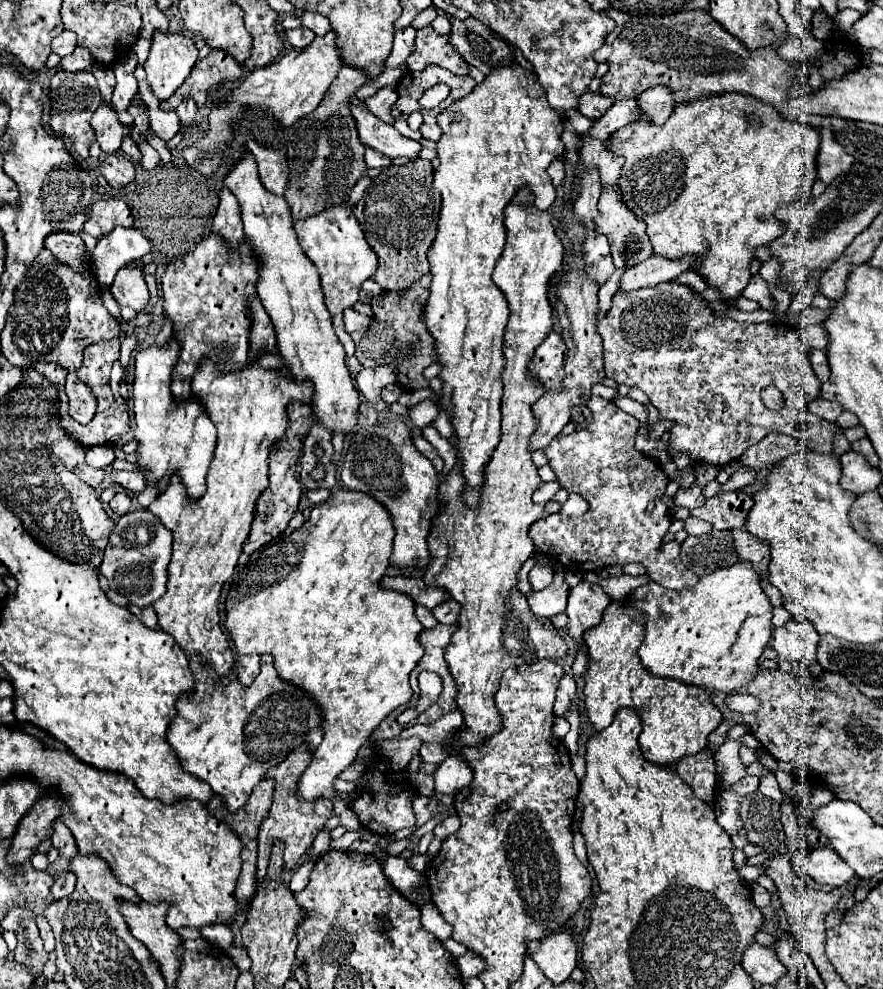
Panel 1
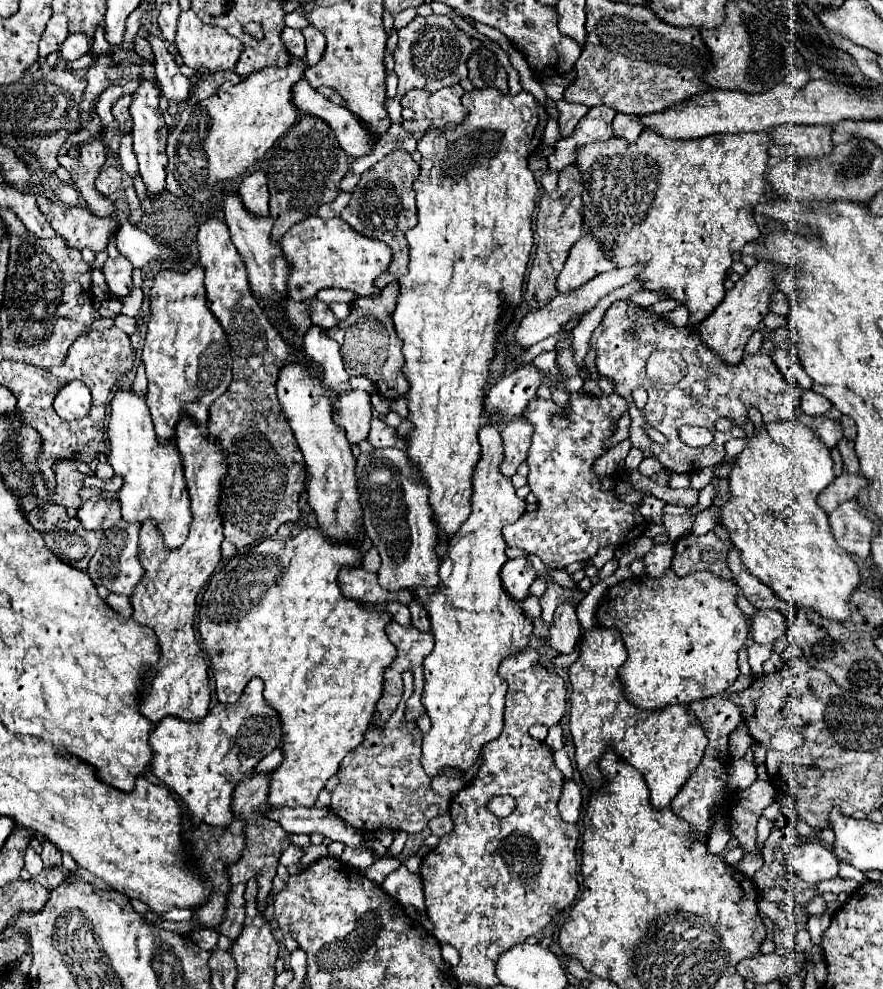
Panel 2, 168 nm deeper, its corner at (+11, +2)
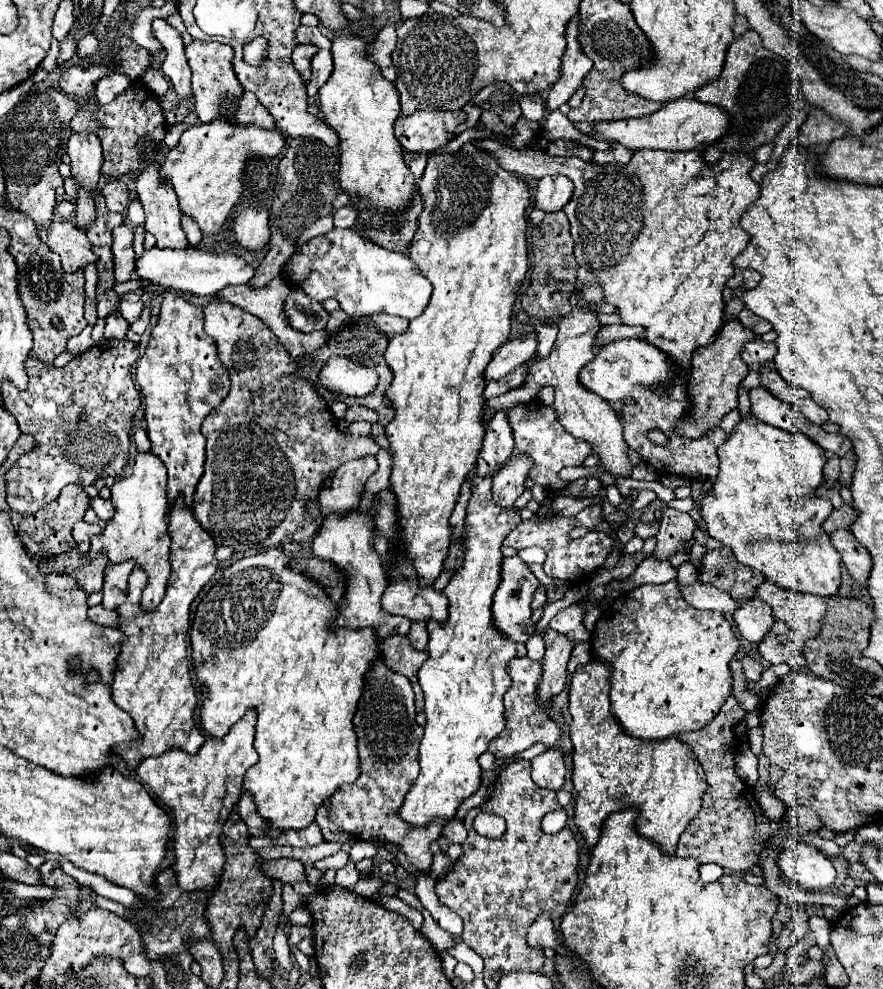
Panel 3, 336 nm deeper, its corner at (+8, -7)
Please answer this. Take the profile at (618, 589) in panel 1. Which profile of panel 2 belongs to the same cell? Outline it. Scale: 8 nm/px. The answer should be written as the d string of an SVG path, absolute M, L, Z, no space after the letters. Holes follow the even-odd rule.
M559 569L559 571L549 571L549 577L551 577L553 581L557 581L559 585L563 585L563 587L569 587L569 589L579 589L577 585L573 585L573 579L569 577L569 573L567 573L565 569Z

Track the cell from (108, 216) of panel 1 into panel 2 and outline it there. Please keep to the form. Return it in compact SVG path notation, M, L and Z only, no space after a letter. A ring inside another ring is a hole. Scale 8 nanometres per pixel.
M43 195L37 197L37 207L45 215L45 219L51 223L55 233L67 241L67 247L75 247L79 251L85 249L85 247L89 247L95 253L103 251L107 247L107 243L109 243L111 233L117 227L115 219L97 219L95 215L89 213L87 207L63 207L63 203L55 203L55 201L51 201L51 199L43 197Z

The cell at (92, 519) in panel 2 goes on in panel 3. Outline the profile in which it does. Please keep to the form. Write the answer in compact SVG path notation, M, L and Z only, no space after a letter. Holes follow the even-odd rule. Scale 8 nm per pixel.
M80 520L74 526L74 540L78 544L78 550L82 550L82 554L86 554L90 550L90 536L100 534L102 528L98 524L88 524L86 520Z

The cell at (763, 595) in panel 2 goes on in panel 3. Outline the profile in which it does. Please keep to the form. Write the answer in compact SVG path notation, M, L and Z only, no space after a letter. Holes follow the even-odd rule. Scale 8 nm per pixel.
M772 582L768 584L760 584L756 594L754 594L758 600L764 600L772 612L774 612L774 628L768 632L766 640L762 640L762 644L758 646L760 654L770 662L770 664L780 664L780 662L786 662L792 654L796 652L802 652L804 648L804 642L810 638L810 636L816 636L818 634L818 628L820 628L820 622L824 618L824 610L826 610L826 600L822 600L820 596L802 596L802 594L794 594L794 592L786 592L778 586L774 586Z

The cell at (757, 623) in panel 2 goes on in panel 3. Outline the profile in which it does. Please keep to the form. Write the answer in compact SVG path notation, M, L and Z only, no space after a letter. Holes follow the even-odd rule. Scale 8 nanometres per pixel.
M750 600L736 608L734 622L742 638L746 638L752 644L760 644L762 638L772 630L774 616L766 602L762 600Z

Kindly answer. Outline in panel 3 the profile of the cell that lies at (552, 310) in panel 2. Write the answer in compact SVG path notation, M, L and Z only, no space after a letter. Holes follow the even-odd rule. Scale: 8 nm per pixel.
M532 330L526 336L508 340L506 346L502 346L496 354L494 360L486 368L486 380L500 380L508 372L512 372L516 366L532 360L538 350L538 332Z

